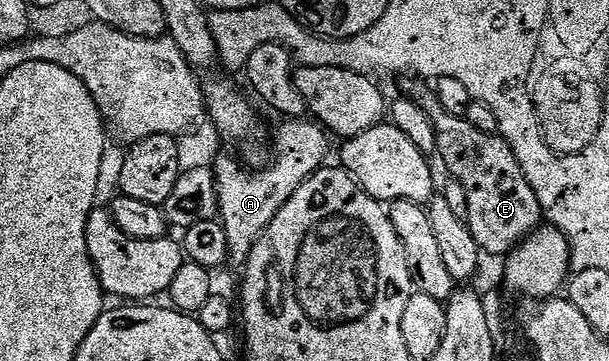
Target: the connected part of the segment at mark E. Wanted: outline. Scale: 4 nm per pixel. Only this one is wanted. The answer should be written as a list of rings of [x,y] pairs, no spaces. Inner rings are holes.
[[[414,82],[408,92],[409,99],[421,106],[424,114],[432,118],[432,126],[438,135],[437,155],[442,156],[449,175],[464,186],[468,194],[468,214],[465,221],[476,238],[476,246],[487,257],[505,258],[543,223],[544,213],[536,190],[528,182],[526,171],[516,158],[510,141],[500,134],[487,134],[476,130],[465,116],[448,114],[440,106],[438,95],[426,82]]]

